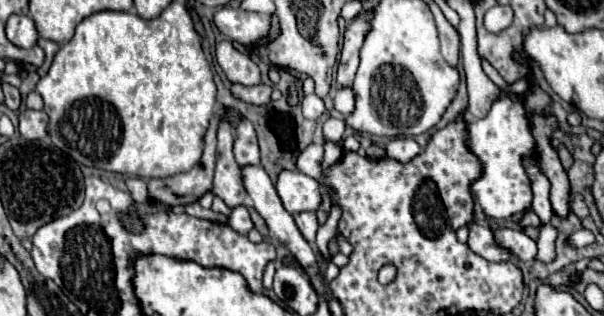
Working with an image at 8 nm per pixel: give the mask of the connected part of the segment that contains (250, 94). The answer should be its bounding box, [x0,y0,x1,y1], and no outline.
[232,84,272,104]

